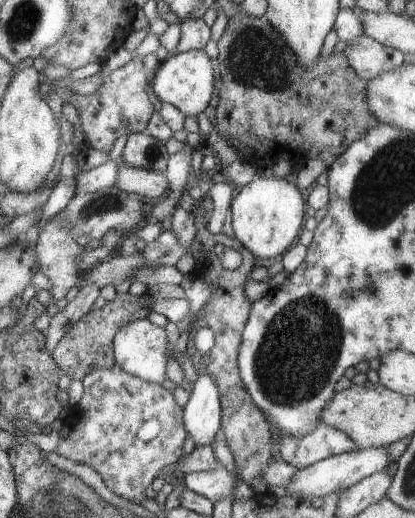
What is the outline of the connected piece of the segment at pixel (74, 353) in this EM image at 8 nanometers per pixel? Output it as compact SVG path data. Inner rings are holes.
M128 291L124 294L117 293L112 300L106 301L101 309L88 311L67 330L55 349L50 351L55 363L60 367L61 374L67 374L71 380L82 381L93 370L111 367L114 364L115 334L129 322L146 319L150 312L144 295L134 296Z

